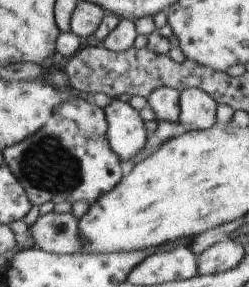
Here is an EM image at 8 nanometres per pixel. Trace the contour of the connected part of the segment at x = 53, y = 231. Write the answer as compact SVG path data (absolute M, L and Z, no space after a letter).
M52 210L39 214L36 221L28 227L35 247L54 253L79 253L80 238L78 227L80 220L70 211L64 213Z

